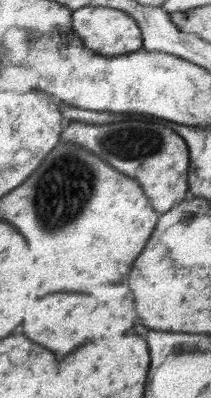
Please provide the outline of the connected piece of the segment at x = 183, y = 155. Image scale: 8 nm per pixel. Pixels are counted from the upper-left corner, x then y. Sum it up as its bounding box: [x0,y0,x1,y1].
[61,120,191,213]

